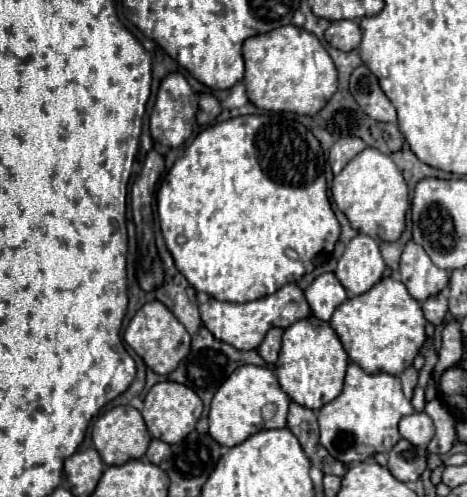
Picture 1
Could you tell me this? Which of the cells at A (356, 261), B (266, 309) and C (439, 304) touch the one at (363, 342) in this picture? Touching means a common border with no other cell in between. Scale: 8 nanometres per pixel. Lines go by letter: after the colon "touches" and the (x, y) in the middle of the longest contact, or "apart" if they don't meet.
A: touches (366, 291)
B: apart
C: touches (422, 312)

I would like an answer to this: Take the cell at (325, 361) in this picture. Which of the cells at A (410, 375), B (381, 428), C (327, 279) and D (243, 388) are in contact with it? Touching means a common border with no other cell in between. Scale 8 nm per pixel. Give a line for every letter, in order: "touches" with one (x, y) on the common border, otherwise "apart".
A: apart
B: touches (339, 392)
C: touches (320, 319)
D: touches (280, 385)

